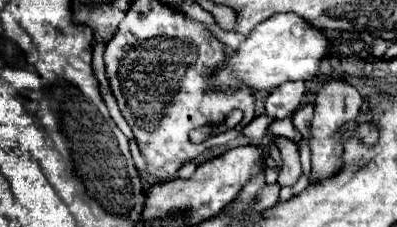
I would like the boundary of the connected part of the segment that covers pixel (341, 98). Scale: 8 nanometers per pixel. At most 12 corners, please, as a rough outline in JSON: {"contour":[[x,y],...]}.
{"contour":[[329,79],[315,99],[311,181],[341,167],[343,141],[373,145],[377,127],[339,127],[359,115],[363,97]]}

